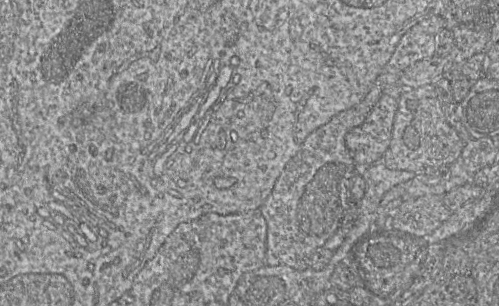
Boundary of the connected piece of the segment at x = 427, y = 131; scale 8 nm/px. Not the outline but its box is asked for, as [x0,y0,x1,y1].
[382,84,465,174]

